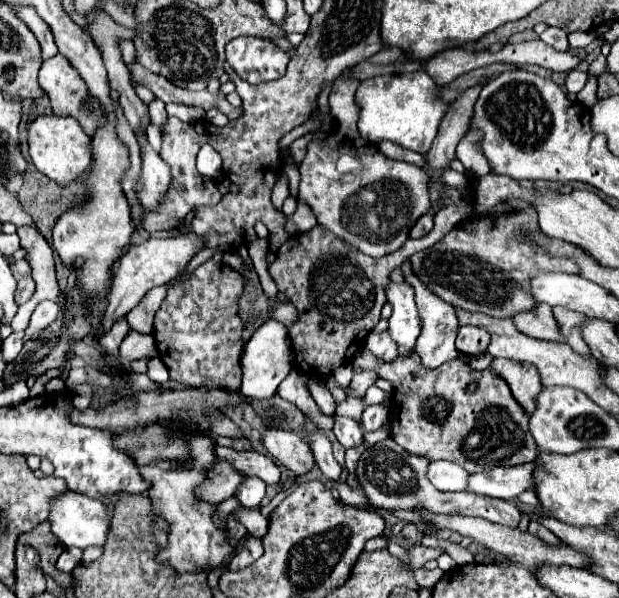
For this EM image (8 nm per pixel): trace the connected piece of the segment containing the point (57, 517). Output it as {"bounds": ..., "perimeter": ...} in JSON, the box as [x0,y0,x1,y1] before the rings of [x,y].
{"bounds":[49,491,111,549],"perimeter":[[[67,491],[67,493],[63,493],[63,495],[53,499],[49,523],[51,523],[53,535],[65,547],[79,547],[79,549],[105,547],[105,541],[107,541],[107,535],[109,535],[109,527],[111,527],[109,519],[107,519],[107,507],[101,501],[89,499],[87,495],[73,493],[73,491]]]}

